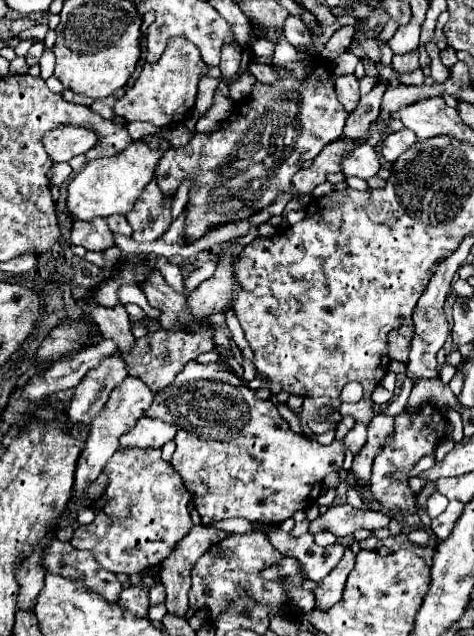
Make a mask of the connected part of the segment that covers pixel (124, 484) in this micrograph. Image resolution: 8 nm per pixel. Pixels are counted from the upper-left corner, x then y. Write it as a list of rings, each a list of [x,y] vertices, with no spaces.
[[[127,448],[119,452],[119,458],[111,458],[105,466],[103,472],[109,478],[107,490],[105,494],[93,502],[95,510],[101,512],[97,522],[89,524],[89,526],[79,526],[75,530],[75,536],[71,538],[71,546],[81,548],[81,550],[89,550],[93,552],[93,556],[97,558],[97,562],[115,574],[137,574],[141,570],[145,570],[151,564],[159,564],[163,562],[173,548],[179,544],[179,540],[193,528],[191,522],[191,514],[189,514],[189,494],[185,494],[185,486],[181,482],[181,476],[173,470],[173,466],[161,457],[161,449],[153,448]]]

